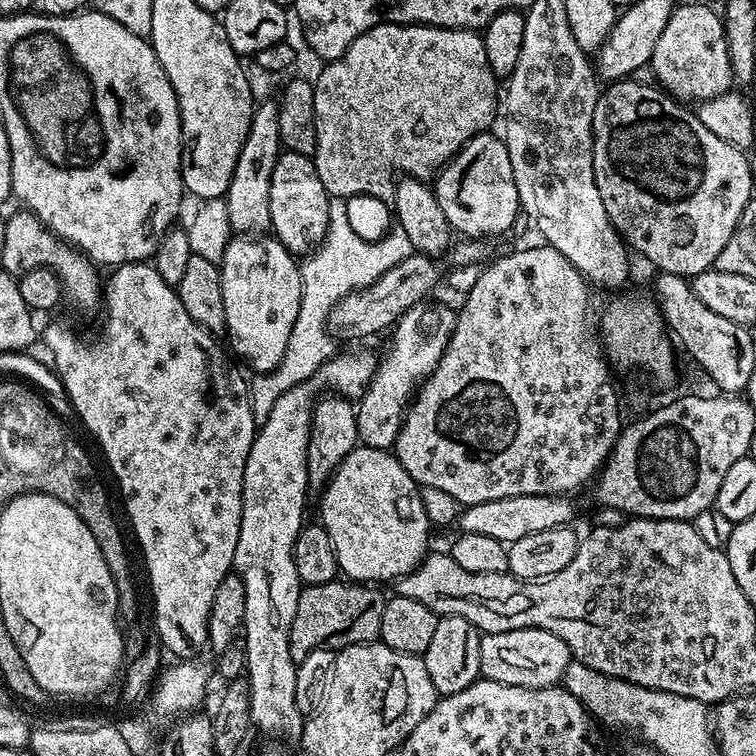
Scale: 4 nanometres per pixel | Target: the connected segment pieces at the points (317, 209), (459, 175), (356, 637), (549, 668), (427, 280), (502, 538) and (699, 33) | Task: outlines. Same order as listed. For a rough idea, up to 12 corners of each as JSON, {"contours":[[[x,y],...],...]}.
{"contours":[[[281,151],[270,174],[271,235],[307,256],[328,229],[315,159]],[[486,131],[434,177],[453,233],[500,236],[522,212],[507,146]],[[340,578],[301,587],[290,658],[379,641],[386,596]],[[550,630],[481,635],[480,675],[551,688],[572,651]],[[413,254],[330,310],[337,341],[387,333],[442,272]],[[522,494],[470,504],[460,532],[507,546],[571,525],[564,494]],[[677,3],[650,67],[681,102],[734,81],[721,13]]]}

